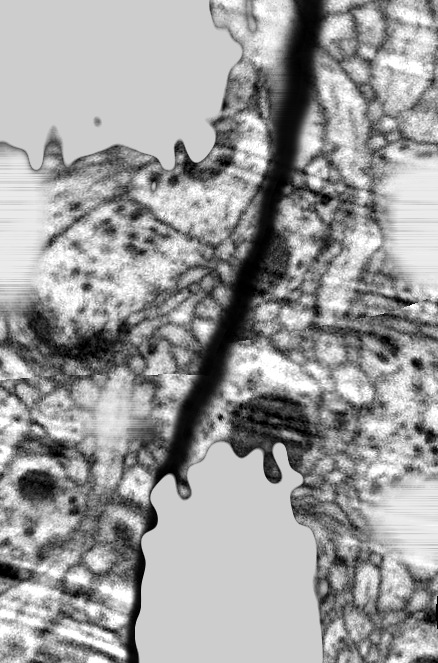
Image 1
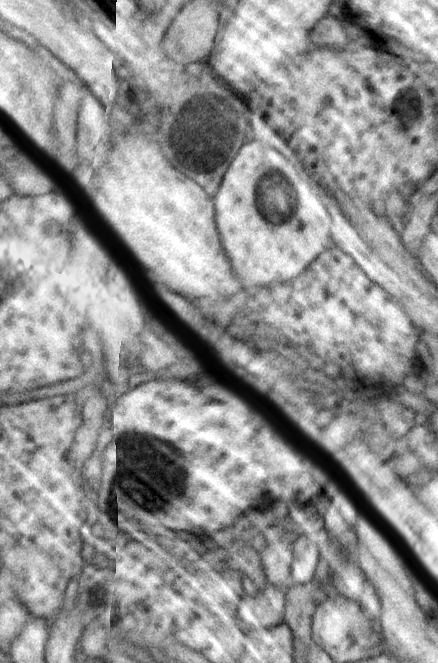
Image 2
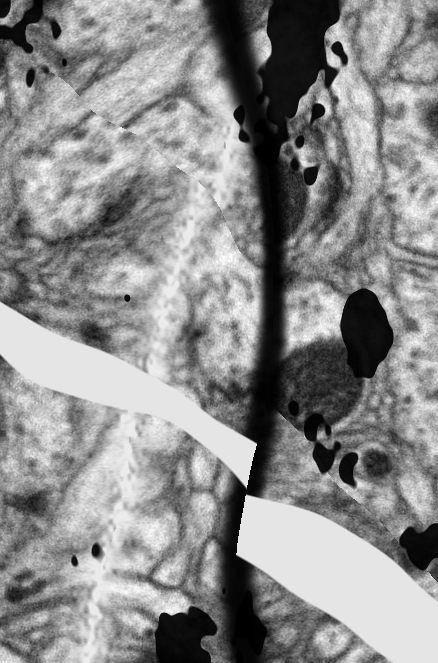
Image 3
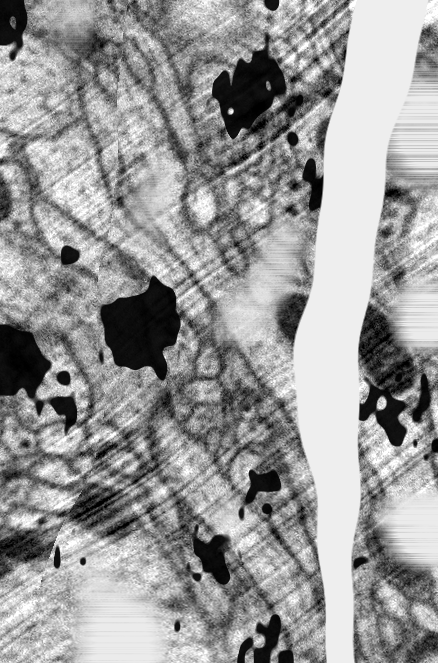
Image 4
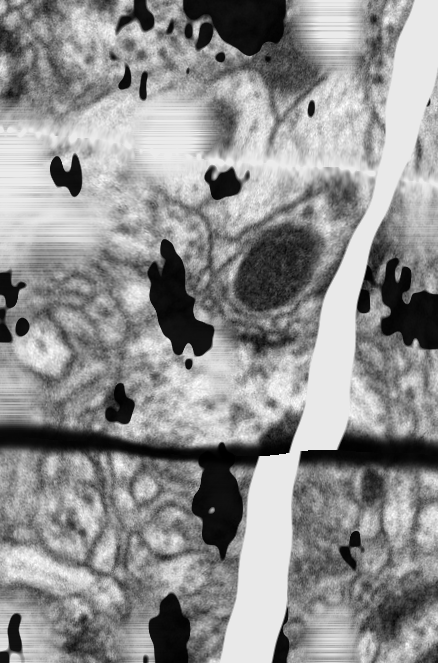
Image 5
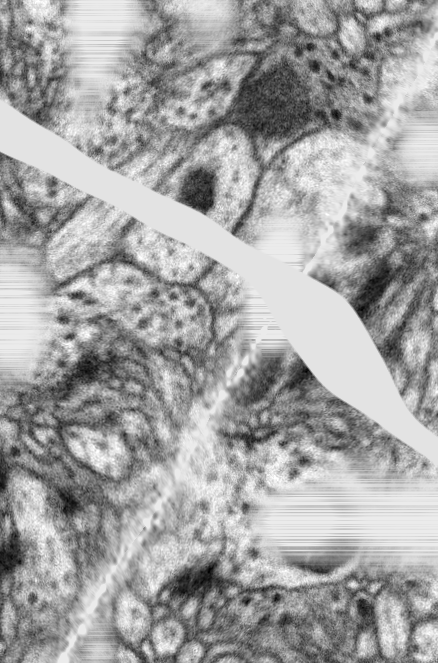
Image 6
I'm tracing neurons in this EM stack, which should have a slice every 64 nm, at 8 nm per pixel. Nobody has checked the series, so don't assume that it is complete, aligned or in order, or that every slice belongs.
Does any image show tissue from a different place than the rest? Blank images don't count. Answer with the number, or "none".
4

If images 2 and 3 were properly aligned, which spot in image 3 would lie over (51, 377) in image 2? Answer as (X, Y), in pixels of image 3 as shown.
(427, 246)

